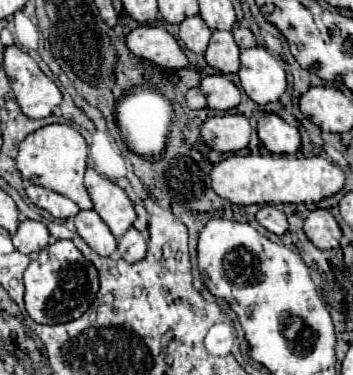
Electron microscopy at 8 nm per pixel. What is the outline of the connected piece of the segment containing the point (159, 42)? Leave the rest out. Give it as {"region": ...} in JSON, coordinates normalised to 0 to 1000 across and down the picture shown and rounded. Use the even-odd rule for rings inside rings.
{"region":[[[397,67],[391,77],[363,88],[357,125],[368,131],[374,147],[465,184],[510,189],[533,173],[533,157],[510,131],[504,109],[459,72]]]}

